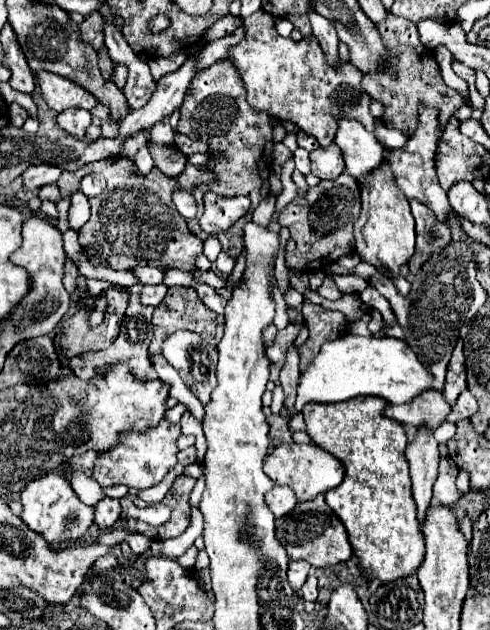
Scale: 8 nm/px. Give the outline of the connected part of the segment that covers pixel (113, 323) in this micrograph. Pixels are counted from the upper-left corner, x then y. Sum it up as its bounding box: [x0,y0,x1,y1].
[62,287,130,357]

